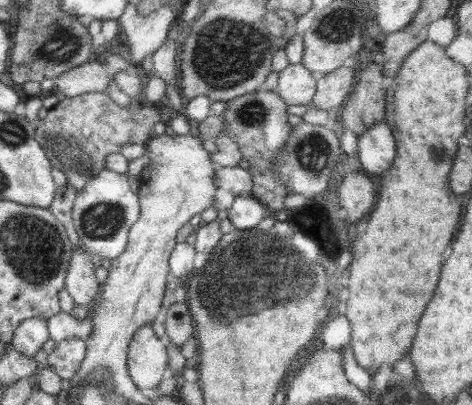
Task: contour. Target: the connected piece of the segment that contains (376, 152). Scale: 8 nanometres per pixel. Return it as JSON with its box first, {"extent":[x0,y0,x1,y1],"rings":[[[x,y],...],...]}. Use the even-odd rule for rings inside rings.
{"extent":[358,119,397,175],"rings":[[[382,119],[358,136],[358,152],[364,173],[379,175],[391,167],[397,151],[389,127],[391,125]]]}

